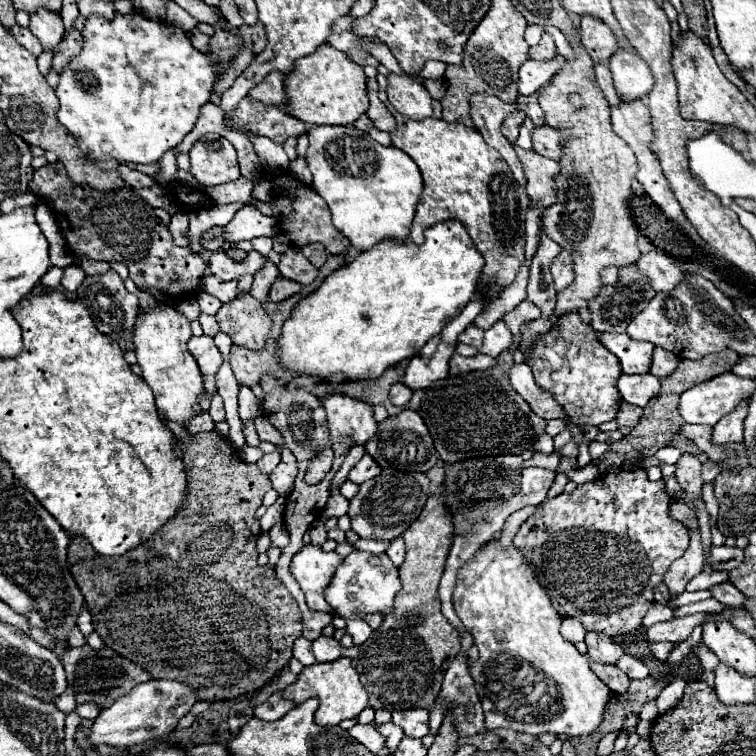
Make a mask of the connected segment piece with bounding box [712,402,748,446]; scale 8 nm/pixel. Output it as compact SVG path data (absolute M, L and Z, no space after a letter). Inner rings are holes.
M744 402L734 412L724 416L714 426L712 444L724 446L724 444L732 444L732 442L742 442L742 424L744 424L744 418L746 418L746 410L748 410L748 404Z

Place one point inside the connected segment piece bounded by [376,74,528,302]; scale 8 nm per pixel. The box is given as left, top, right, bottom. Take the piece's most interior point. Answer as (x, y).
(464, 178)

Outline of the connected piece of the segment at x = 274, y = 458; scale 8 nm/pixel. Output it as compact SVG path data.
M274 450L274 452L270 452L270 454L264 454L264 456L258 460L258 468L260 468L262 472L266 472L266 474L272 474L272 470L280 464L280 458L282 458L282 454L280 454L278 450Z

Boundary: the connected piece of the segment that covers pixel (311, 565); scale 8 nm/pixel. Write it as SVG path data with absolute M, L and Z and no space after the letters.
M304 546L290 564L290 572L306 594L306 602L312 610L332 612L324 600L324 588L332 580L336 566L342 562L338 552L324 552L320 546Z

